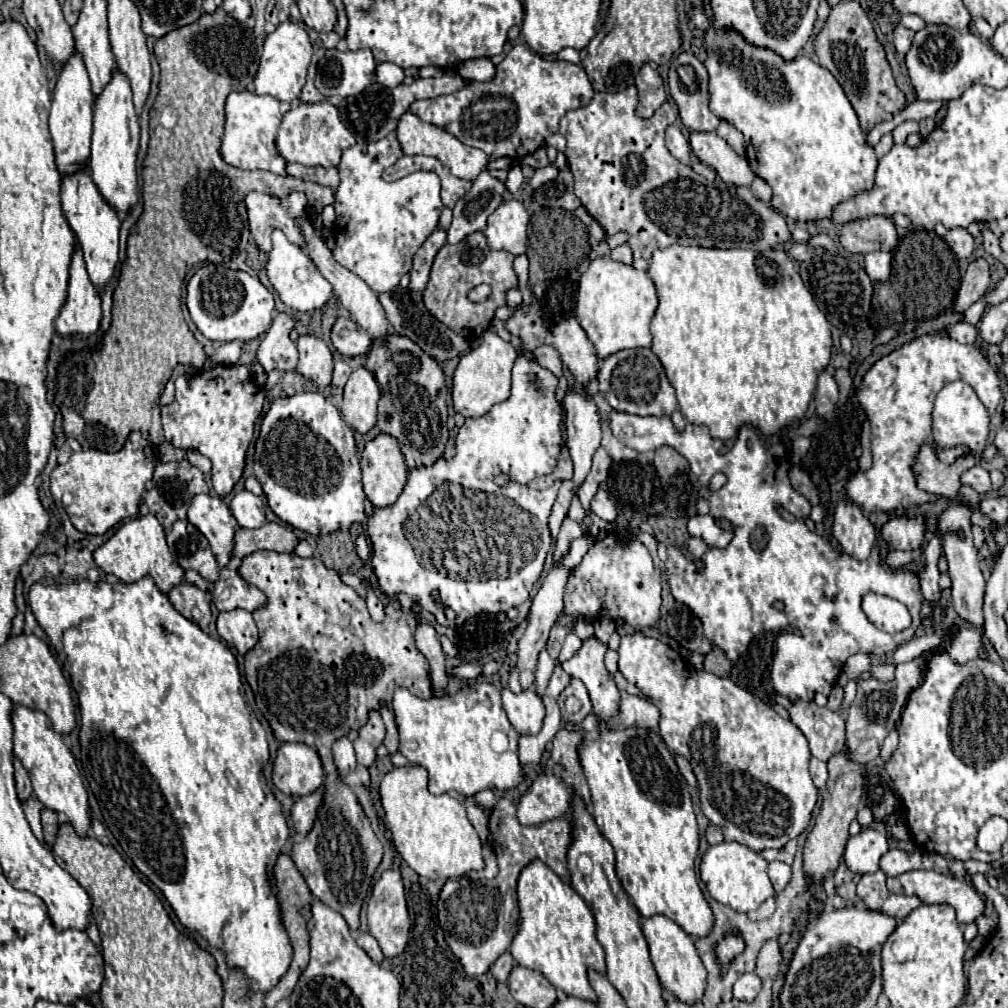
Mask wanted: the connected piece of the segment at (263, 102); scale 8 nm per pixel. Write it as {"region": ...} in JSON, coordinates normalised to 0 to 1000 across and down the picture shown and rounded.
{"region":[[[247,90],[229,92],[223,102],[223,134],[219,142],[219,156],[225,164],[237,168],[259,168],[273,174],[285,174],[285,160],[273,146],[273,136],[279,124],[277,100],[273,96],[259,96]]]}

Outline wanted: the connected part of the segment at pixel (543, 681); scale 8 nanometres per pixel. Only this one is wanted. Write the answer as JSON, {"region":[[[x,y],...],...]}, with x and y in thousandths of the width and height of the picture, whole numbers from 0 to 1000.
{"region":[[[539,644],[535,648],[533,665],[531,668],[531,686],[536,691],[539,691],[541,685],[543,684],[543,678],[545,678],[545,672],[551,664],[551,656],[545,652],[545,648]]]}

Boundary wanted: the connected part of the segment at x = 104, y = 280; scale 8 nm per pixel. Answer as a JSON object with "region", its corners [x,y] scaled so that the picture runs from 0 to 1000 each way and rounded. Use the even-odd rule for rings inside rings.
{"region":[[[88,170],[76,172],[72,176],[64,176],[61,184],[61,203],[63,203],[63,213],[74,231],[74,237],[82,249],[84,265],[88,271],[88,277],[96,291],[102,291],[104,285],[110,281],[114,263],[116,263],[116,251],[118,251],[118,215],[100,199],[100,193],[96,191],[96,186],[92,184]]]}

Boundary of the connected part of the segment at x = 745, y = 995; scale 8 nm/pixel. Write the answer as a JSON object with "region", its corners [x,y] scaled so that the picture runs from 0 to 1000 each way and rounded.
{"region":[[[739,965],[731,971],[727,979],[727,989],[739,995],[747,995],[753,983],[755,983],[755,971],[751,969],[751,965]]]}

